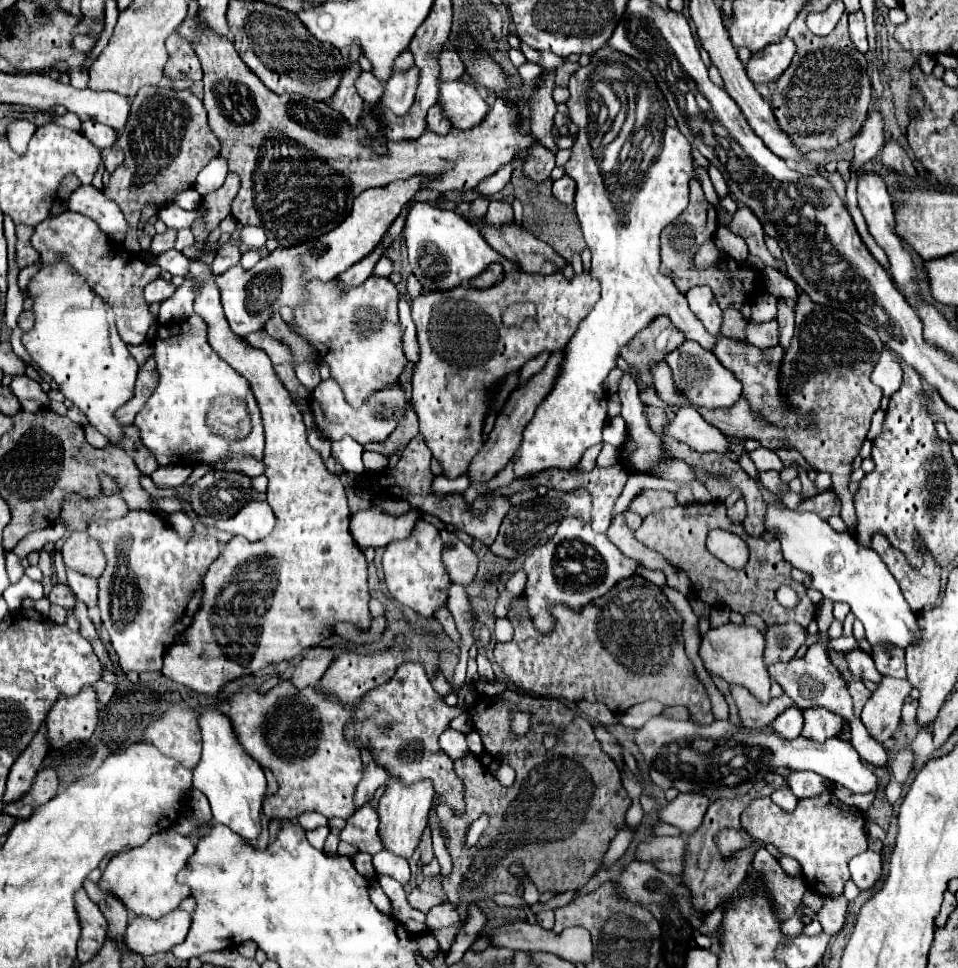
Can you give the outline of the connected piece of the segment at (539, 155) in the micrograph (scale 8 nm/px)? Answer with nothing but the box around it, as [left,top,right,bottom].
[520,139,554,181]

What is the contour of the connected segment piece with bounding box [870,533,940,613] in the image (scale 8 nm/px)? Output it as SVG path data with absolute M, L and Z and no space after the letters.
M882 533L872 535L870 549L874 549L882 557L882 561L886 563L890 573L896 577L896 581L900 583L900 589L914 613L922 611L926 605L936 603L938 593L940 593L940 573L938 573L938 565L934 561L932 553L928 553L928 549L922 545L922 541L920 541L922 567L918 571L914 571L914 567L906 559L906 555L902 551L896 551Z

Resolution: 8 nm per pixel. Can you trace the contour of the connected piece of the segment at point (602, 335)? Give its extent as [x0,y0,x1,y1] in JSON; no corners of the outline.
[514,59,718,477]

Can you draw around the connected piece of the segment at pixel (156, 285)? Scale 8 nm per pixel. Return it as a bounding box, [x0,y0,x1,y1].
[144,277,176,303]

